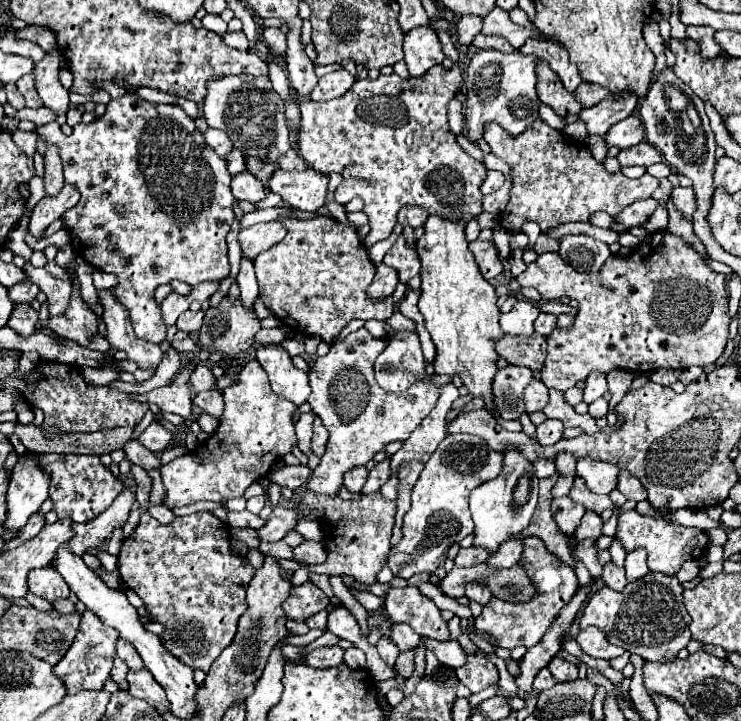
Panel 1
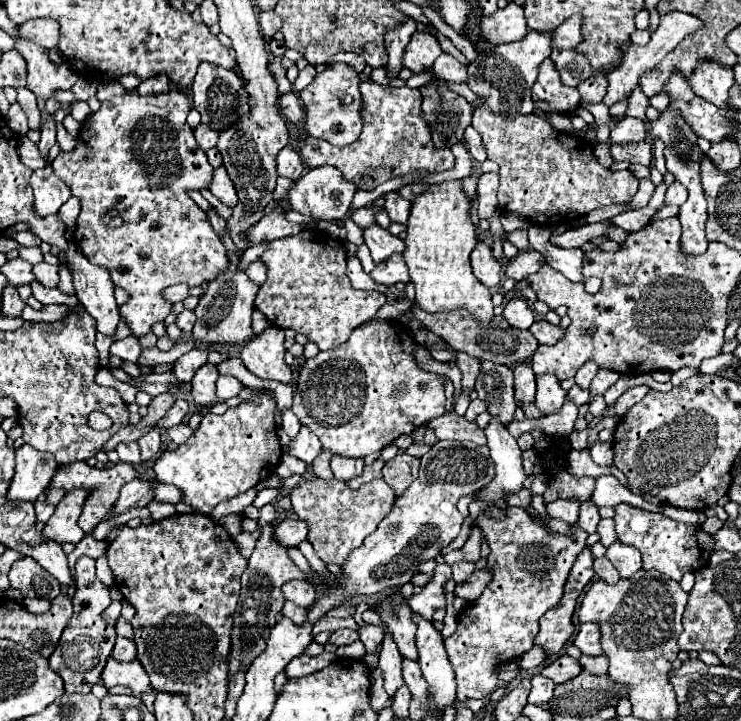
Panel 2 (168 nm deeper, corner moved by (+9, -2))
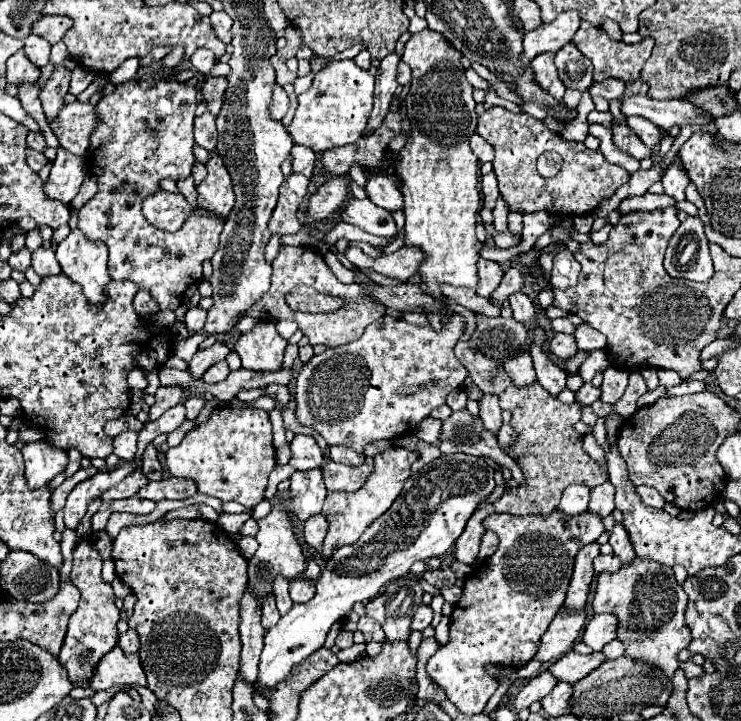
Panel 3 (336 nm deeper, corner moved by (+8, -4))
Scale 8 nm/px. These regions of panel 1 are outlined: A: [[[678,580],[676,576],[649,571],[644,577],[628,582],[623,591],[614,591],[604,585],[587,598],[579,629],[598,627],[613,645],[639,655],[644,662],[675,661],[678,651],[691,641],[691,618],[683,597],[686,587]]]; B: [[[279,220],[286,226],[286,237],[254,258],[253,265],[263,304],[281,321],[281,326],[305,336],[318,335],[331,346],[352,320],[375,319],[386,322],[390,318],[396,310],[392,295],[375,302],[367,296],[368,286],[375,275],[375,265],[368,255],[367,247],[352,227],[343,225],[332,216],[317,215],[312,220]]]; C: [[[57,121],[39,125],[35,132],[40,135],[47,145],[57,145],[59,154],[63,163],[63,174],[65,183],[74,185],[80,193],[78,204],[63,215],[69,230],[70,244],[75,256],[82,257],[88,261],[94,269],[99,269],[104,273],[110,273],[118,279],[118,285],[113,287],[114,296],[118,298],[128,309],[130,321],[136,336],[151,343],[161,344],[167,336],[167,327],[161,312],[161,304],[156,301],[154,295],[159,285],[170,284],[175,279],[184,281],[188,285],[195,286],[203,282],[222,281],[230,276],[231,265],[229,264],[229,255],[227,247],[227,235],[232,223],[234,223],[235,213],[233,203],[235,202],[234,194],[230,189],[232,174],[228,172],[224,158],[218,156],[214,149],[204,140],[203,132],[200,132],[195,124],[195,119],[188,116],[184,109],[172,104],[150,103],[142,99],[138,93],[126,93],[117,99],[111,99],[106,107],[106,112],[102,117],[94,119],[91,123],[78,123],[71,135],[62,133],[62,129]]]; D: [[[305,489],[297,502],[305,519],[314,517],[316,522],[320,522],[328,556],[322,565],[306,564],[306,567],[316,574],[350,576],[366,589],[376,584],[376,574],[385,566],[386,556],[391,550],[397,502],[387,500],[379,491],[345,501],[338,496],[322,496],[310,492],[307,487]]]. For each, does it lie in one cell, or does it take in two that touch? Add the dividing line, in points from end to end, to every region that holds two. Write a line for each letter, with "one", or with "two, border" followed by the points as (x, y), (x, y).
A: one
B: one
C: one
D: one

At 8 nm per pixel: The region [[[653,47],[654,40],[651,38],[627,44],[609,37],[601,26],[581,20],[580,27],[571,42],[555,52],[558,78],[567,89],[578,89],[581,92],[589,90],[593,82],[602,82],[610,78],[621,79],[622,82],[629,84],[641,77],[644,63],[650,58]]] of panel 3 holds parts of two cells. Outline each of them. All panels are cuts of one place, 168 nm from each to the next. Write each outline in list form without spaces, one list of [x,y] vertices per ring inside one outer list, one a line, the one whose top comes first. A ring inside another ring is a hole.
[[[581,20],[580,27],[577,33],[574,34],[574,38],[571,39],[571,43],[574,43],[576,48],[592,61],[593,82],[616,78],[628,84],[641,77],[644,63],[650,58],[654,47],[654,40],[651,40],[651,38],[643,38],[639,43],[633,44],[614,40],[601,29],[601,26],[591,25],[590,22],[585,20]]]
[[[567,43],[555,52],[555,64],[558,78],[567,89],[584,92],[593,85],[592,61],[574,43]]]

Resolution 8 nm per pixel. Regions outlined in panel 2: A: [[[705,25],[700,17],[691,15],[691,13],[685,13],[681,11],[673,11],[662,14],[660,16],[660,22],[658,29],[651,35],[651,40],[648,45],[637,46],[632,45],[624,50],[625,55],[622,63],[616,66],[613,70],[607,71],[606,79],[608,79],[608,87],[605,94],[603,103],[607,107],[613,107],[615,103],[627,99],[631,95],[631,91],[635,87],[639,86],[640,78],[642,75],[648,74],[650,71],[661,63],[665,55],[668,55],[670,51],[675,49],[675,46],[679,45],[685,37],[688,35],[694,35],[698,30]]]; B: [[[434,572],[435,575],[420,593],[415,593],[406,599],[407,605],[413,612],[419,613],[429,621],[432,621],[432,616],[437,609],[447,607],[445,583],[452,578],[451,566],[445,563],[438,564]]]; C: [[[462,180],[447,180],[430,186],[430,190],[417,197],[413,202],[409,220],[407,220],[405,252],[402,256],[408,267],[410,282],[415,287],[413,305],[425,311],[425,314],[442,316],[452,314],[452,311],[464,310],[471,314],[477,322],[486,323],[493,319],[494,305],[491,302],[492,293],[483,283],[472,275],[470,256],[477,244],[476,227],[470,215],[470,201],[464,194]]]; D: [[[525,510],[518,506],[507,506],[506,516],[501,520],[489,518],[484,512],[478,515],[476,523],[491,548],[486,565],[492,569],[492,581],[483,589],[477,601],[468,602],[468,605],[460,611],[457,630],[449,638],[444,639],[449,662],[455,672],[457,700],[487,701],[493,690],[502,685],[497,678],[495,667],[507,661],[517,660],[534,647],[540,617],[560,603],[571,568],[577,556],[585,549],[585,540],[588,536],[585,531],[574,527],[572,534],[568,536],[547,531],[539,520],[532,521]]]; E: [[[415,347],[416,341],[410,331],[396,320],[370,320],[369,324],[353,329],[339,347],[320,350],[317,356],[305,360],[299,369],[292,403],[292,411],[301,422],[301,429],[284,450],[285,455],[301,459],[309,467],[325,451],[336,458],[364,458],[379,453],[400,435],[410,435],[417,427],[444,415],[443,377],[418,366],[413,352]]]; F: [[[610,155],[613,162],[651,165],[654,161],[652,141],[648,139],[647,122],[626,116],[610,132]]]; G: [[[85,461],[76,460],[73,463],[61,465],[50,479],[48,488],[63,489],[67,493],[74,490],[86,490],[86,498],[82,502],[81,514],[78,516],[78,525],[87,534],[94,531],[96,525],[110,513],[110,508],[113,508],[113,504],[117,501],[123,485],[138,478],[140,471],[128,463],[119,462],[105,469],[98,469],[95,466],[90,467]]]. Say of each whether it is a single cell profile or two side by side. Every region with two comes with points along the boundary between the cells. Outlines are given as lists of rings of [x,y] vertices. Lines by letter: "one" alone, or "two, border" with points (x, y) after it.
A: one
B: one
C: one
D: one
E: two, border (301, 426), (306, 426), (318, 439), (322, 451)
F: two, border (647, 139), (629, 142), (612, 144)
G: one

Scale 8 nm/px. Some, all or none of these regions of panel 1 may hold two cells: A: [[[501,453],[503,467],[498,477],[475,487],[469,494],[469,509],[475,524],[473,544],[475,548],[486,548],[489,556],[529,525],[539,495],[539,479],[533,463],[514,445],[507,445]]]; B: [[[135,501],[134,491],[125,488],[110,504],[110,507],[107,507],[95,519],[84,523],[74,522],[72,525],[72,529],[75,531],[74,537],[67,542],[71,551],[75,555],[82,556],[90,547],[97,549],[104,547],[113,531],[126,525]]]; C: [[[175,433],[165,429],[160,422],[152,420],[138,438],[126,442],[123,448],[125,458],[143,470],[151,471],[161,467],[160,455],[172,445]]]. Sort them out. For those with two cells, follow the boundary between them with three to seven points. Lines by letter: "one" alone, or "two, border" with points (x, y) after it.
A: one
B: one
C: two, border (137, 438), (144, 446), (159, 455)

